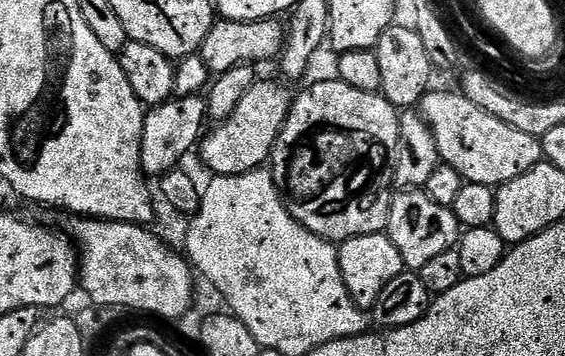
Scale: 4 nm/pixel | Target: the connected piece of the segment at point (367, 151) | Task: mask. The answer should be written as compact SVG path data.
M339 79L316 81L309 89L297 92L270 158L272 178L286 211L323 241L339 243L358 235L385 232L394 196L399 126L400 113L381 92L358 91L358 87Z

